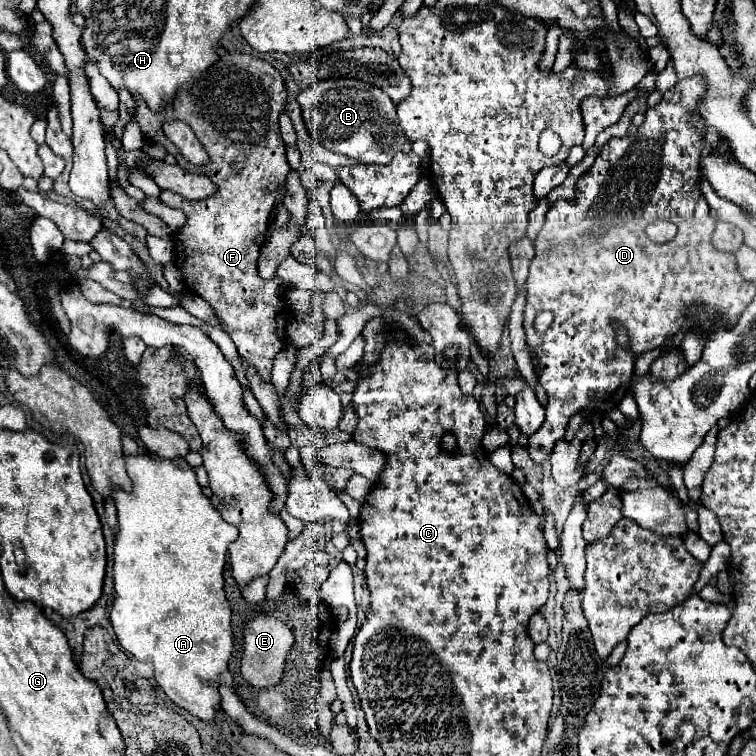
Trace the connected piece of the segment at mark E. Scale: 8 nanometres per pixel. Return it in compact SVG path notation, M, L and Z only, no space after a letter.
M260 615L252 619L244 629L244 651L242 651L242 677L254 687L270 687L280 681L284 671L284 659L294 643L292 631L280 623L276 617Z

